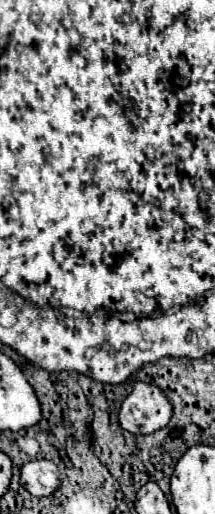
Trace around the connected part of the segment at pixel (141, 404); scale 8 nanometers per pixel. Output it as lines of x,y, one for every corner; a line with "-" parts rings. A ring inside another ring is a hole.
137,382
119,410
119,422
131,434
153,434
169,424
171,414
173,408
157,386

